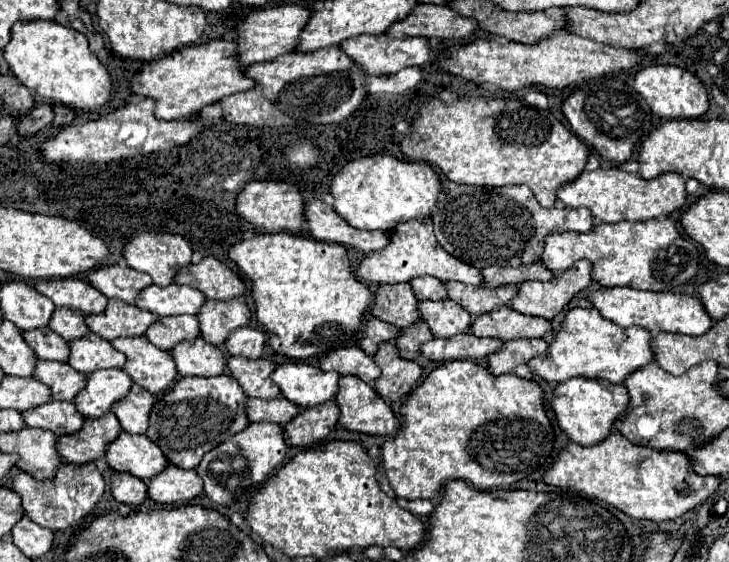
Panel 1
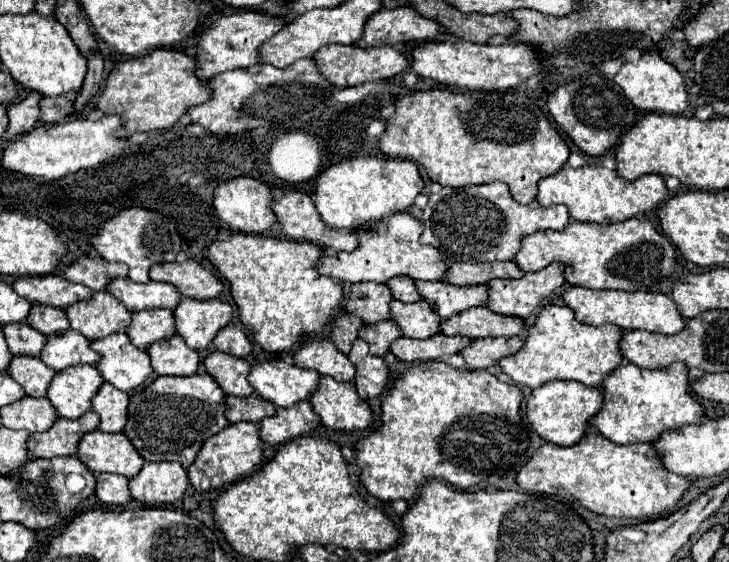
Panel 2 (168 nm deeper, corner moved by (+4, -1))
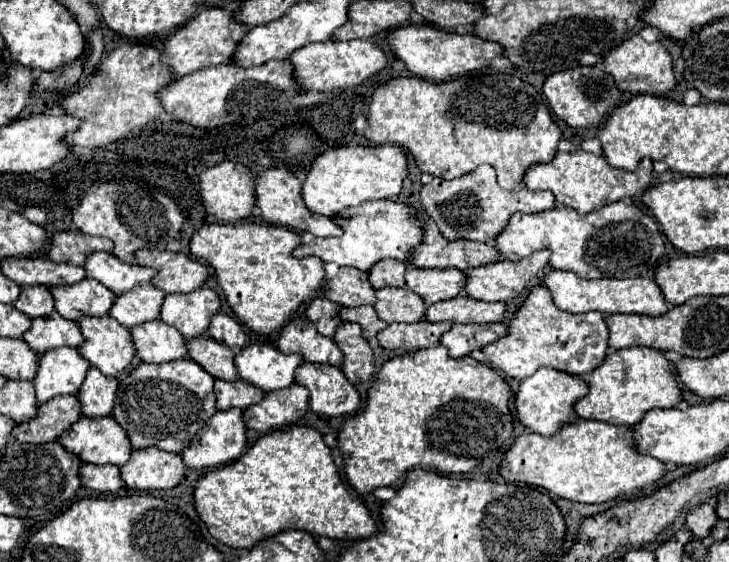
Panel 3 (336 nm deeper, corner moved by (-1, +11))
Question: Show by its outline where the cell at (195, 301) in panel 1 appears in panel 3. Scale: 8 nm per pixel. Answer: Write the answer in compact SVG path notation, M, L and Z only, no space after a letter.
M106 252L90 254L90 260L86 260L84 270L88 278L102 282L114 294L130 292L140 282L152 282L154 276L158 274L154 268L128 266L120 262L114 254L106 254Z

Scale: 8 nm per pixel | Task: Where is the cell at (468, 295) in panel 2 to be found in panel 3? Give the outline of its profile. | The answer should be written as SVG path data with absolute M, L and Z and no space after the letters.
M408 268L406 272L406 286L420 294L426 304L436 304L442 300L456 298L464 294L466 286L466 274L458 268Z

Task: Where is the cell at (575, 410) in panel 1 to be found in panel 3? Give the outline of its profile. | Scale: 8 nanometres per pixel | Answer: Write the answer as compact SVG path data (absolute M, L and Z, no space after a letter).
M540 368L534 376L520 382L520 390L516 392L516 412L520 422L536 434L552 436L564 428L564 424L572 422L574 418L574 404L588 394L588 384L574 374L558 372L554 368Z

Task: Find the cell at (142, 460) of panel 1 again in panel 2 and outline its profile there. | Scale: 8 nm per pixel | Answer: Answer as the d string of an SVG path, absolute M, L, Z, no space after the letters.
M93 430L79 440L77 456L91 472L113 472L125 478L137 476L145 464L125 434L105 434L101 430Z

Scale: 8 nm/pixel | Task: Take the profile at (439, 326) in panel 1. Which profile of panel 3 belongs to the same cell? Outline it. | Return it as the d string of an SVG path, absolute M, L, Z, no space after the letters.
M382 288L378 290L378 302L374 304L378 316L392 322L422 322L426 314L426 302L422 296L408 288Z

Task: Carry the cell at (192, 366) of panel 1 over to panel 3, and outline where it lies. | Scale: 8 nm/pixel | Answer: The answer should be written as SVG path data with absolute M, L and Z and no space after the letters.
M162 320L140 324L130 332L142 362L170 362L188 356L186 338Z

